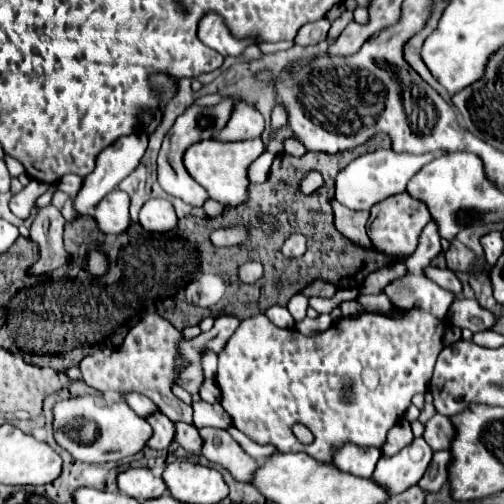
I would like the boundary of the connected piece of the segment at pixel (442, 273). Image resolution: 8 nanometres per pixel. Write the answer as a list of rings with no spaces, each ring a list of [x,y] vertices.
[[[432,265],[432,267],[426,269],[426,277],[440,287],[450,291],[450,293],[454,293],[456,297],[462,295],[462,283],[460,283],[460,279],[457,278],[452,270],[447,268],[441,269]]]

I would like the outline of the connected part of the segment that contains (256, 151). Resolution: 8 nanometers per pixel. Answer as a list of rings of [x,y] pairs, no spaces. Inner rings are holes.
[[[208,139],[192,145],[184,155],[184,165],[192,179],[200,183],[212,199],[220,201],[226,207],[238,207],[248,201],[248,169],[262,155],[262,139],[248,139],[236,143],[222,143],[216,139]]]

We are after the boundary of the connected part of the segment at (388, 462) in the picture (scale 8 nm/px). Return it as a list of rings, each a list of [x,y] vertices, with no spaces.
[[[420,437],[414,439],[408,447],[392,457],[382,457],[372,473],[372,481],[380,485],[388,495],[402,493],[410,485],[418,483],[428,469],[428,461],[432,459],[432,449]]]

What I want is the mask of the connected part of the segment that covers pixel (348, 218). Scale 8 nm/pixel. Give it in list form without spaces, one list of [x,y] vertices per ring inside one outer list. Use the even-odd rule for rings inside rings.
[[[333,199],[332,209],[334,212],[334,225],[336,229],[348,237],[354,245],[362,247],[362,249],[372,249],[372,243],[368,241],[368,235],[366,235],[366,221],[368,221],[368,213],[362,213],[362,211],[350,211],[350,209],[344,209],[338,201]]]

